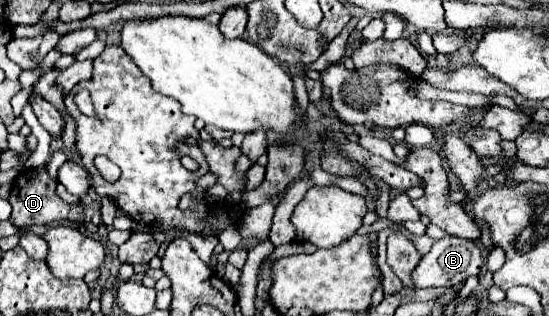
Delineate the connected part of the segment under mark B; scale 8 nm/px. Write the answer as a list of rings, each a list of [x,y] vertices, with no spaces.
[[[442,238],[438,240],[428,254],[422,256],[420,264],[412,272],[414,288],[434,288],[434,286],[454,286],[464,282],[468,276],[478,276],[484,266],[482,250],[478,244],[462,240],[462,238]]]

